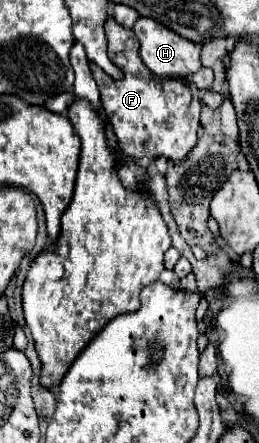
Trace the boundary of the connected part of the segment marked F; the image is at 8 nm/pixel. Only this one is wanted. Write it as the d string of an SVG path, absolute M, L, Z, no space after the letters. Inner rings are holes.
M108 17L106 21L106 39L108 57L112 63L116 63L124 77L114 81L94 63L90 63L90 69L100 89L104 115L118 137L118 149L132 159L184 159L184 155L188 155L196 145L196 135L200 129L198 87L182 79L156 79L142 63L138 49L132 47L132 31L116 23L114 17Z

